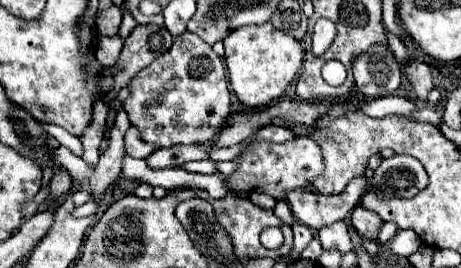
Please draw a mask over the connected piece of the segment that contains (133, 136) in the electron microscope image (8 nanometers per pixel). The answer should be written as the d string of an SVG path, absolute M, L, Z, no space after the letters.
M131 126L125 134L125 150L133 158L147 158L157 150L157 146L155 144L145 144L145 140L141 140L141 134L137 132L137 128Z

